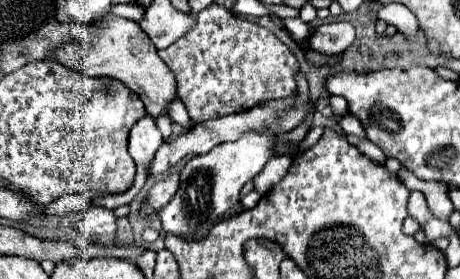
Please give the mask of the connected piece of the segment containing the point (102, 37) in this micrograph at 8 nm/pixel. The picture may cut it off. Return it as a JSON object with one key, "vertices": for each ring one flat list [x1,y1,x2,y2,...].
{"vertices":[[98,19,96,25,102,27,100,35,94,41,94,47,90,51,84,51,80,43,72,41,64,47,54,51,54,59,66,67,80,69,90,77,110,77,118,79,124,85,128,85,146,105,146,111,150,117,160,117,168,113,168,105,178,99,176,93,176,79,172,71,168,71,166,63,158,57,158,49,152,47,152,41,134,21,126,19]]}

